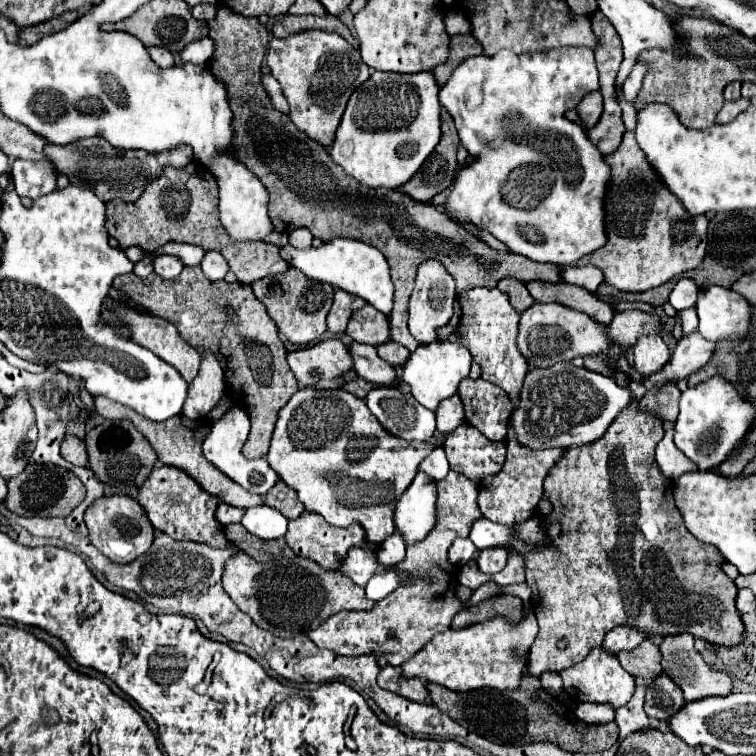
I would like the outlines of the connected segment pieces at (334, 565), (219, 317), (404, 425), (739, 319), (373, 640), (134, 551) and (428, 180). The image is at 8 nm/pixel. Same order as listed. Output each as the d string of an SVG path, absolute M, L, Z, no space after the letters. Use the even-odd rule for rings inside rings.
M303 512L299 518L289 520L289 530L285 534L285 542L289 544L289 548L297 556L309 558L309 560L317 562L319 566L325 566L325 570L337 570L341 560L345 558L345 554L353 546L363 546L365 544L365 530L357 524L353 524L349 528L333 528L319 514Z
M191 266L191 268L183 268L183 272L173 278L173 280L165 280L157 274L149 274L147 278L139 278L133 272L117 276L113 280L113 288L121 290L123 294L127 294L131 300L135 300L139 306L143 306L147 312L165 318L169 322L173 322L179 330L179 334L183 336L185 342L189 342L197 352L213 352L217 356L217 360L221 362L223 370L225 370L225 384L227 384L227 394L241 404L241 408L249 414L251 418L251 432L249 432L249 442L245 442L243 446L243 456L247 458L261 458L267 454L269 442L271 442L271 434L275 430L275 422L277 422L277 414L281 410L281 406L287 404L287 400L291 398L293 392L297 392L297 380L287 364L287 350L283 346L283 342L279 340L277 334L277 326L271 320L271 316L267 314L265 306L255 298L253 290L249 284L227 284L225 280L219 282L211 282L199 266Z
M373 388L365 402L391 436L425 442L435 434L435 414L425 410L403 388Z
M713 286L701 290L695 308L699 306L699 332L711 340L739 342L749 328L749 302L733 290Z
M449 472L443 480L437 482L439 500L437 500L437 526L429 532L429 536L407 548L407 558L397 564L399 570L411 572L413 576L429 576L429 582L413 582L397 588L387 598L379 600L369 612L337 612L333 618L327 618L317 630L309 632L309 638L319 646L327 648L341 656L361 656L373 654L381 662L391 666L401 666L407 658L415 656L435 634L445 632L451 624L451 618L461 610L461 602L455 598L455 590L459 586L457 572L459 566L449 564L447 550L455 538L469 536L469 530L477 518L481 518L481 510L477 506L479 484L467 480L463 474Z
M103 496L103 498L97 498L93 502L93 506L89 506L87 512L85 512L85 524L89 528L91 544L95 548L99 548L107 558L111 558L117 564L127 564L127 562L135 560L137 556L145 554L149 550L149 546L153 544L153 526L149 522L149 518L145 516L145 510L139 506L139 502L129 498L129 496ZM105 536L131 544L131 552L123 554L123 558L119 558L115 552L111 552Z
M441 108L441 140L439 146L435 146L433 154L427 158L427 162L421 166L421 170L413 176L413 180L405 182L405 186L399 186L397 190L415 202L431 202L437 194L445 192L453 184L455 168L457 168L457 148L459 138L457 130L453 126L453 118L445 108Z

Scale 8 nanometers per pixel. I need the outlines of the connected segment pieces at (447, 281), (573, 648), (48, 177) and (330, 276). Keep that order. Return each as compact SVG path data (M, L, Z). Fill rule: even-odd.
M423 262L417 272L415 288L409 300L409 330L415 336L417 342L429 344L437 340L437 330L441 326L447 326L451 314L453 314L453 302L455 302L455 280L449 276L445 266L437 266L437 262Z
M633 402L633 406L627 406L609 426L609 430L591 444L585 446L575 446L575 448L567 448L565 454L561 456L561 460L557 460L553 464L553 470L549 470L549 474L545 476L545 492L543 498L549 500L553 504L553 512L549 516L539 516L543 520L545 526L545 542L543 542L543 552L531 552L525 554L527 558L527 584L533 590L531 596L531 606L533 606L533 614L537 618L539 624L539 634L531 646L531 664L529 664L529 674L531 676L541 676L543 672L551 670L551 672L561 672L567 666L577 664L579 660L583 660L589 650L601 646L603 636L613 630L615 626L629 626L635 628L647 636L657 634L657 636L667 636L667 634L683 634L689 632L695 638L701 638L709 644L717 644L717 646L735 646L737 642L741 642L745 626L741 622L741 614L735 606L735 598L737 598L737 588L735 582L721 570L719 562L723 560L723 556L711 546L711 544L703 544L699 542L693 534L689 534L689 530L683 524L681 512L677 510L675 502L673 502L673 482L659 470L657 462L655 462L655 446L657 442L663 438L663 424L657 416L653 414L645 414L645 410L637 410L639 402ZM559 638L567 638L569 644L565 650L557 648L557 640Z
M15 160L13 182L19 196L29 196L35 200L57 188L57 172L49 160L45 162Z
M335 238L321 244L319 248L305 248L305 250L297 250L287 244L281 248L281 254L285 262L289 262L289 266L305 272L309 278L327 282L345 292L353 292L361 296L367 304L373 304L385 316L390 316L393 308L394 285L388 262L377 248L355 242L355 240Z

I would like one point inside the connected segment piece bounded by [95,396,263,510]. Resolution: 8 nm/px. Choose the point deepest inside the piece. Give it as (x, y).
(175, 445)

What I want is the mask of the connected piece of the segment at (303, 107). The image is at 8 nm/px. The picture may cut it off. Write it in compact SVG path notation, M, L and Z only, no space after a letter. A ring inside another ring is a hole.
M303 30L283 40L273 38L267 50L267 64L289 100L289 118L293 124L325 148L333 144L349 96L371 76L357 48L349 44L347 54L347 42L339 34L323 30Z

